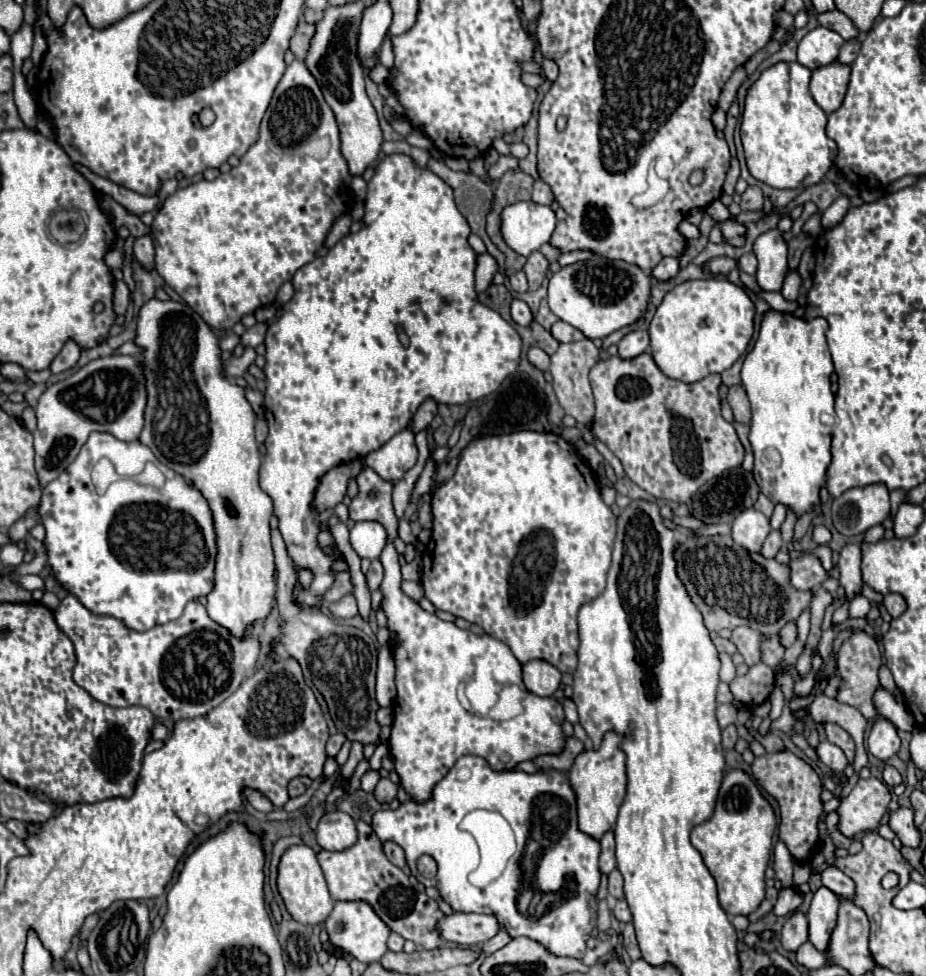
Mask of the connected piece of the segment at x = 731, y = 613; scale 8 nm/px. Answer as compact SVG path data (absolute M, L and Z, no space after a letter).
M730 536L682 538L676 550L676 562L678 576L702 612L708 630L734 630L736 626L744 624L770 634L770 640L762 644L762 662L776 670L784 656L784 648L778 642L778 630L788 620L796 620L812 600L812 592L796 592L788 584L788 566L762 558L760 554L748 554Z

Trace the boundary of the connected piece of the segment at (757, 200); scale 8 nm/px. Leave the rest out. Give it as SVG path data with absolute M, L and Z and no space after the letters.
M748 186L746 192L742 194L742 210L762 210L762 204L764 204L764 194L758 186Z

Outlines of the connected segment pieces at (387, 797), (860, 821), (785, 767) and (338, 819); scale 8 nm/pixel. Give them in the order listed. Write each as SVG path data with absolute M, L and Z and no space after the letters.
M380 778L376 790L374 790L374 796L380 804L390 804L392 800L396 800L396 792L398 792L398 786L394 782L390 782L390 778Z
M860 778L838 808L840 832L846 838L854 838L858 832L874 830L888 810L888 804L890 790L884 782L878 778Z
M790 750L772 752L772 754L754 758L752 776L780 804L780 826L778 826L780 840L786 844L786 848L798 862L806 862L806 858L812 854L812 850L818 850L822 844L820 832L818 832L818 822L826 818L826 812L824 812L824 804L820 800L823 790L820 776L814 772L814 768L808 762L804 762Z
M330 810L318 822L316 840L324 850L346 850L356 842L356 824L346 812Z

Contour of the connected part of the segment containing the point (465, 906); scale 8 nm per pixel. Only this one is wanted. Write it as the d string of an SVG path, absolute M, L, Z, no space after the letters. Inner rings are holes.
M462 756L434 786L428 802L418 804L408 800L400 804L398 810L380 810L374 814L372 828L382 842L392 840L404 850L406 862L418 880L422 880L422 876L416 870L416 858L430 854L438 862L438 874L422 882L438 888L442 900L456 912L492 914L512 938L532 938L556 956L584 956L586 940L596 924L594 896L600 884L600 844L578 830L576 800L566 774L554 770L538 774L520 770L494 772L484 758ZM476 808L504 814L518 842L518 850L504 874L486 888L472 886L468 878L452 866L452 834L456 834L460 818Z

